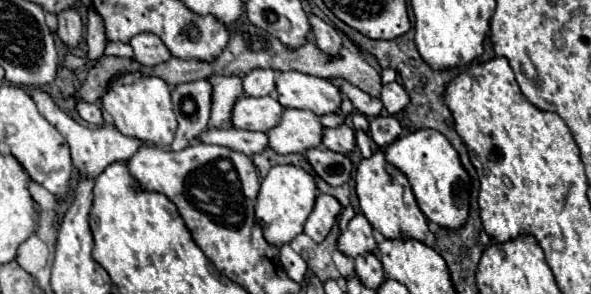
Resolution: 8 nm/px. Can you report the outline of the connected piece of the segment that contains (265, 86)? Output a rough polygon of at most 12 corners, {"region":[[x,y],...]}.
{"region":[[257,68],[243,80],[245,94],[275,92],[275,70]]}

